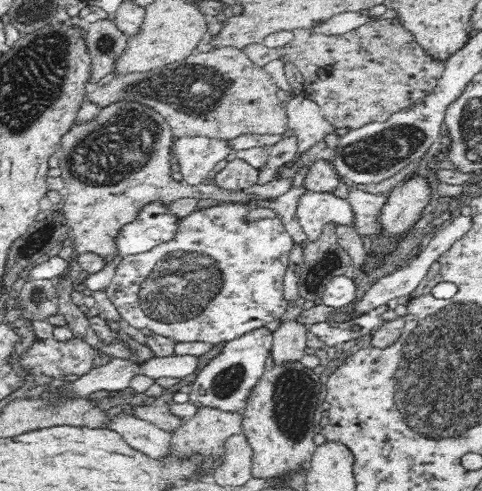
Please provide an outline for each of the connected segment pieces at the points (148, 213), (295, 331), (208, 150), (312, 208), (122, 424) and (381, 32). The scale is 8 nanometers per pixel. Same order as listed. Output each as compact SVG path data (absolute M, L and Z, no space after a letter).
M157 202L145 204L140 209L140 212L138 212L138 216L130 224L125 224L118 233L118 236L116 236L116 248L118 249L119 254L122 257L125 257L128 255L148 252L151 248L154 248L154 246L172 240L174 236L176 236L176 231L178 230L178 219L177 216L170 213L170 207L166 204Z
M289 302L289 307L280 318L282 319L280 328L273 332L270 355L274 365L299 361L307 352L306 332L308 326L295 321L303 310L301 307L293 307L293 305L294 302Z
M205 136L182 137L174 143L173 156L178 158L180 174L188 184L196 186L213 176L213 169L233 152L227 140Z
M306 191L299 198L297 209L295 210L295 218L304 229L308 241L318 240L323 226L331 222L354 227L354 213L351 204L347 199L335 197L332 192Z
M124 413L111 419L109 425L112 430L120 432L122 438L136 450L144 452L146 456L160 460L166 458L171 450L168 446L171 444L171 434L160 430L155 424L140 420Z
M376 18L347 34L320 35L314 30L295 29L294 40L288 43L285 56L302 74L304 94L320 107L324 118L337 128L349 130L360 128L371 122L385 121L392 113L421 103L442 78L445 64L432 58L404 29L398 18L381 20Z

